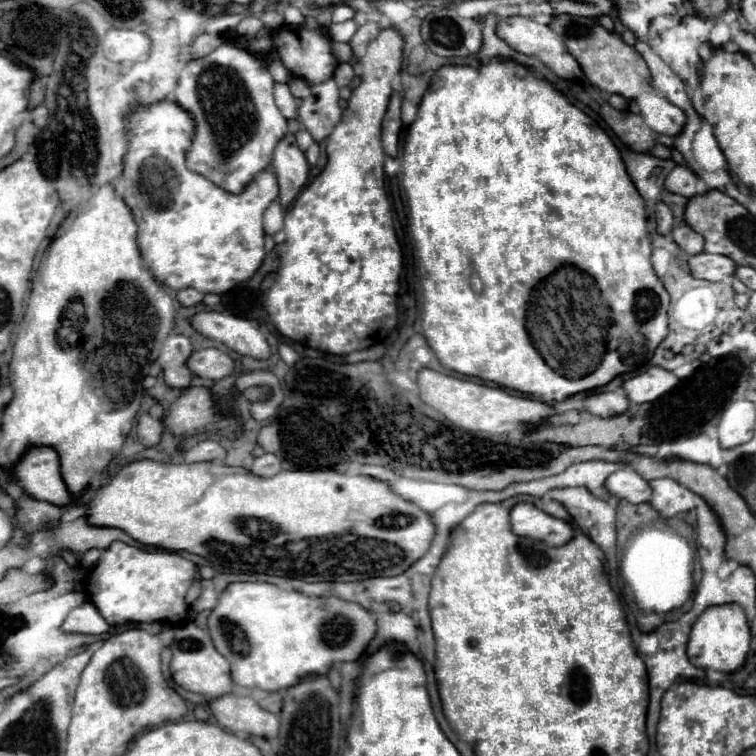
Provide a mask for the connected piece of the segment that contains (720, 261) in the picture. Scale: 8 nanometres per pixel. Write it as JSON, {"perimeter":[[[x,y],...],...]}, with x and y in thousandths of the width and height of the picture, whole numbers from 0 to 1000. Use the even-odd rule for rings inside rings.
{"perimeter":[[[923,335],[910,343],[910,356],[913,356],[915,366],[934,369],[934,372],[955,372],[960,364],[971,361],[974,348],[966,340]],[[921,353],[931,353],[931,356],[926,361],[921,361]]]}

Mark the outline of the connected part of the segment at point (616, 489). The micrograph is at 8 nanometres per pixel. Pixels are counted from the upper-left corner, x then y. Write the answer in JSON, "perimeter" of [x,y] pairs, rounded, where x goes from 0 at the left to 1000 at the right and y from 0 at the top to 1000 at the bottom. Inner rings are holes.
{"perimeter":[[[825,618],[802,634],[802,647],[817,660],[831,660],[833,665],[854,665],[862,660],[862,647],[854,634],[849,634],[839,618]]]}

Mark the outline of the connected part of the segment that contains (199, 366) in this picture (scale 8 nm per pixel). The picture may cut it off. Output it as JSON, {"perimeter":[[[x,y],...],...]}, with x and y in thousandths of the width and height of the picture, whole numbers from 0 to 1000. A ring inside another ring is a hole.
{"perimeter":[[[265,462],[249,472],[249,488],[270,501],[294,501],[307,493],[310,475],[288,462]]]}

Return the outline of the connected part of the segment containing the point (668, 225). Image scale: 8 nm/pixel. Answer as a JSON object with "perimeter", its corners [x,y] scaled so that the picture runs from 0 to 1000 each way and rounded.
{"perimeter":[[[881,269],[868,271],[868,292],[870,292],[870,308],[886,311],[892,303],[892,284]]]}

